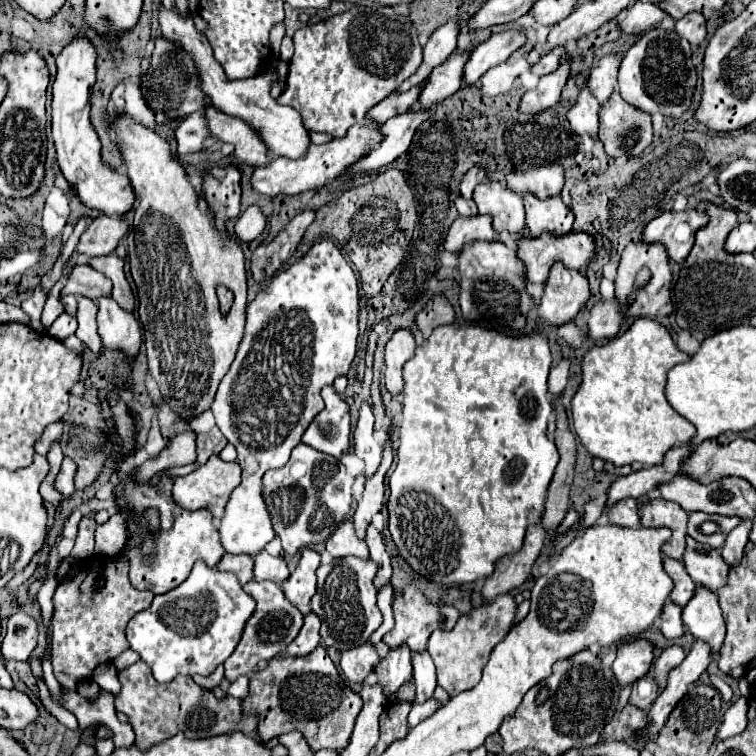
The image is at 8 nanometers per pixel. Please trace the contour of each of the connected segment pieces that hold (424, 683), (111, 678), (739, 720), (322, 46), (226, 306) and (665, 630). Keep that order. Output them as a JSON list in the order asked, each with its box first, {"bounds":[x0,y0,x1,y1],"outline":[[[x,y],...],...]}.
[{"bounds":[412,651,436,703],"outline":[[[426,651],[412,655],[412,671],[414,671],[414,685],[416,685],[416,701],[424,703],[432,697],[436,687],[436,673],[434,663]]]},{"bounds":[94,663,120,693],"outline":[[[104,663],[99,665],[94,671],[96,683],[110,693],[118,693],[120,685],[118,685],[118,671],[112,663]]]},{"bounds":[718,697,748,739],"outline":[[[740,697],[724,713],[723,720],[718,728],[718,739],[740,735],[746,729],[746,721],[748,721],[746,719],[746,713],[748,713],[748,701],[744,697]]]},{"bounds":[278,5,422,137],"outline":[[[354,5],[336,17],[298,29],[292,41],[294,55],[290,59],[288,91],[284,89],[278,103],[294,107],[302,115],[304,127],[308,131],[326,133],[332,137],[344,137],[354,123],[362,121],[376,103],[396,91],[400,83],[410,77],[422,63],[422,47],[418,43],[416,29],[408,17],[398,15],[392,7],[372,9],[366,5]]]},{"bounds":[216,285,234,315],"outline":[[[224,285],[222,287],[216,287],[218,291],[218,301],[220,301],[220,313],[222,315],[226,315],[228,311],[230,311],[230,305],[232,305],[232,301],[234,301],[234,295],[232,295],[232,291],[230,289],[226,289]]]},{"bounds":[660,601,684,639],"outline":[[[666,601],[662,607],[660,615],[660,631],[666,639],[678,639],[684,633],[684,623],[682,623],[682,607]]]}]

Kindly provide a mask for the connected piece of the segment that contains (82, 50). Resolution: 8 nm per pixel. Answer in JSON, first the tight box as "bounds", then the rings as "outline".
{"bounds":[52,31,136,215],"outline":[[[78,31],[72,41],[56,57],[56,81],[52,85],[52,137],[58,153],[58,165],[76,197],[90,209],[106,215],[126,215],[136,193],[128,177],[120,177],[110,165],[100,159],[100,139],[90,123],[90,89],[96,83],[96,49],[84,31]]]}

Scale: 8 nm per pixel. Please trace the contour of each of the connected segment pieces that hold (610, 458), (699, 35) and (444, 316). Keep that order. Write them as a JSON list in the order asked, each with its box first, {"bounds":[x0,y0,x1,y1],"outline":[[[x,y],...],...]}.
[{"bounds":[572,319,694,467],"outline":[[[636,319],[626,333],[590,347],[580,363],[582,381],[572,399],[574,431],[586,451],[616,467],[634,461],[654,467],[666,451],[688,443],[694,427],[666,405],[662,393],[666,373],[686,359],[690,357],[674,345],[668,329],[654,319]]]},{"bounds":[676,11,706,45],"outline":[[[694,11],[676,21],[676,33],[688,39],[692,45],[700,45],[706,37],[706,19],[702,13]]]},{"bounds":[416,293,454,337],"outline":[[[436,293],[434,297],[428,299],[426,307],[416,317],[418,317],[416,321],[418,321],[418,329],[422,331],[422,335],[430,337],[434,327],[454,323],[454,309],[442,293]]]}]

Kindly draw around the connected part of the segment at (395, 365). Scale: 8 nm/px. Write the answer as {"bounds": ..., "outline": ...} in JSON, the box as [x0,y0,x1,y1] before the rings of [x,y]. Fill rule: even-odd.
{"bounds":[384,329,416,395],"outline":[[[396,329],[384,347],[384,385],[392,395],[402,391],[402,367],[414,355],[416,343],[410,329]]]}

